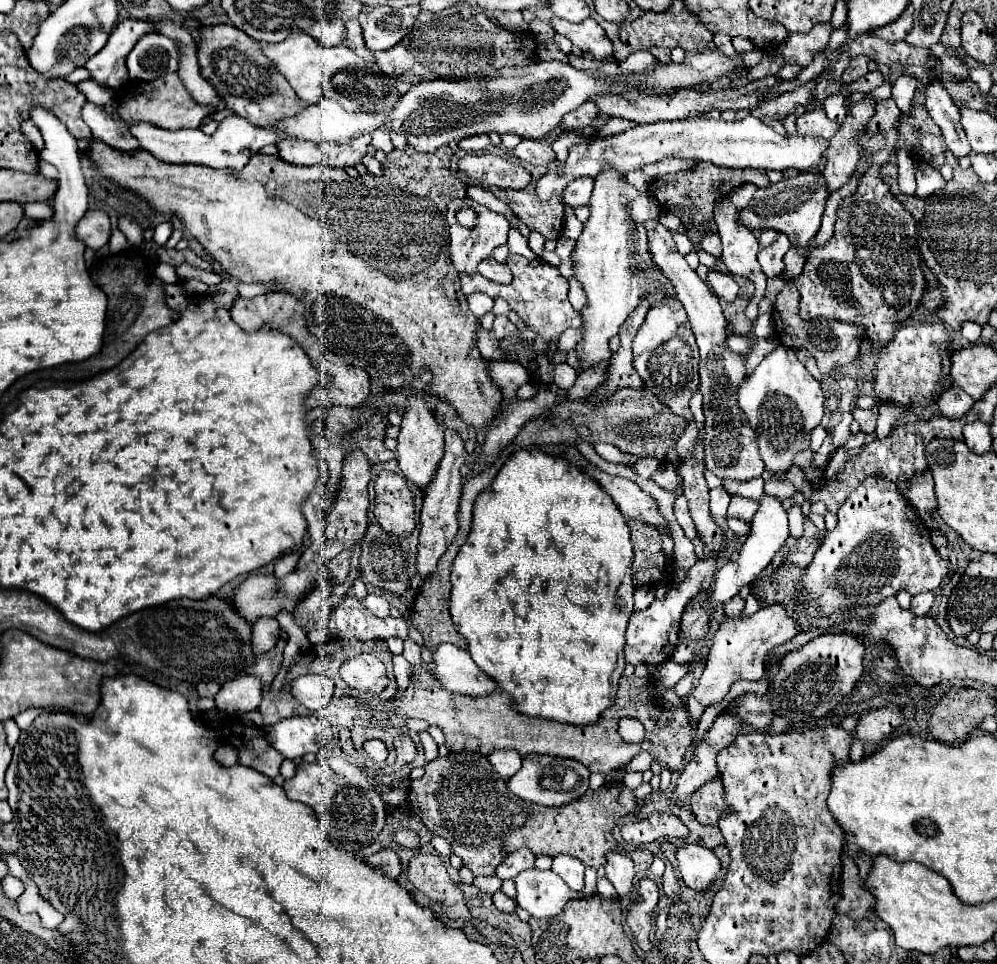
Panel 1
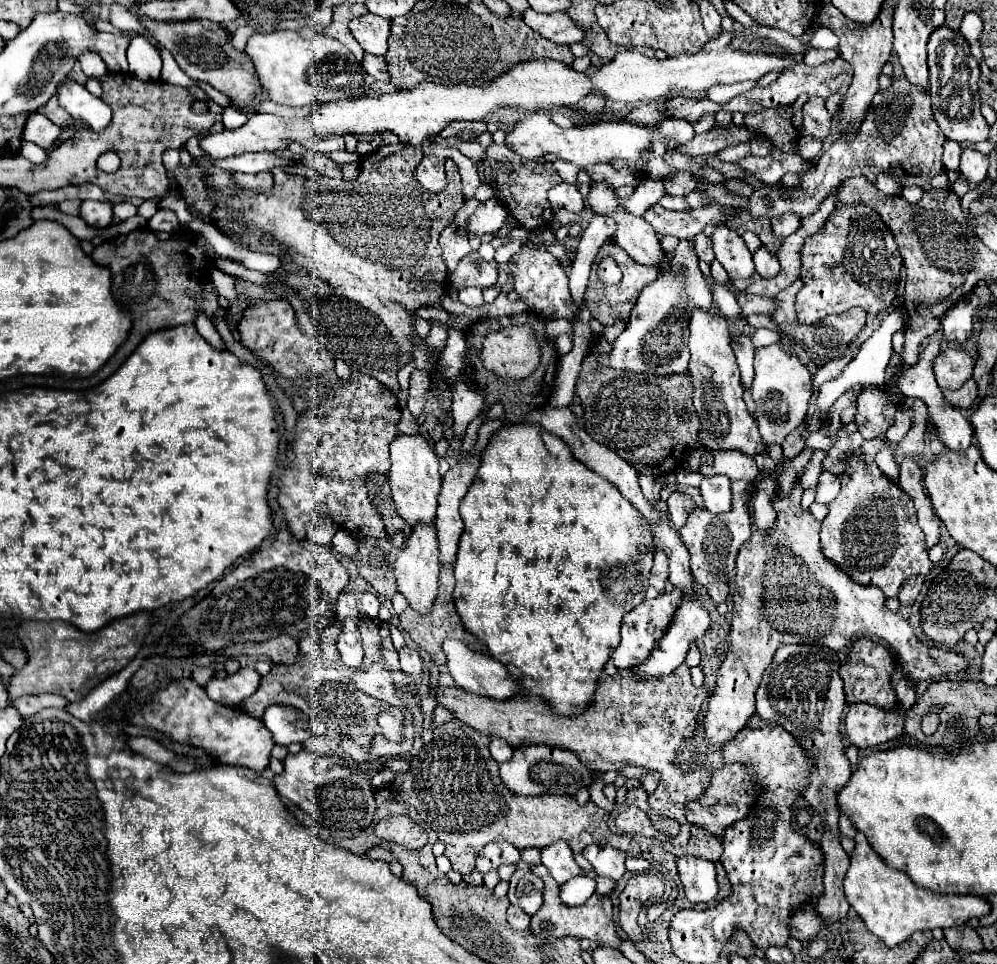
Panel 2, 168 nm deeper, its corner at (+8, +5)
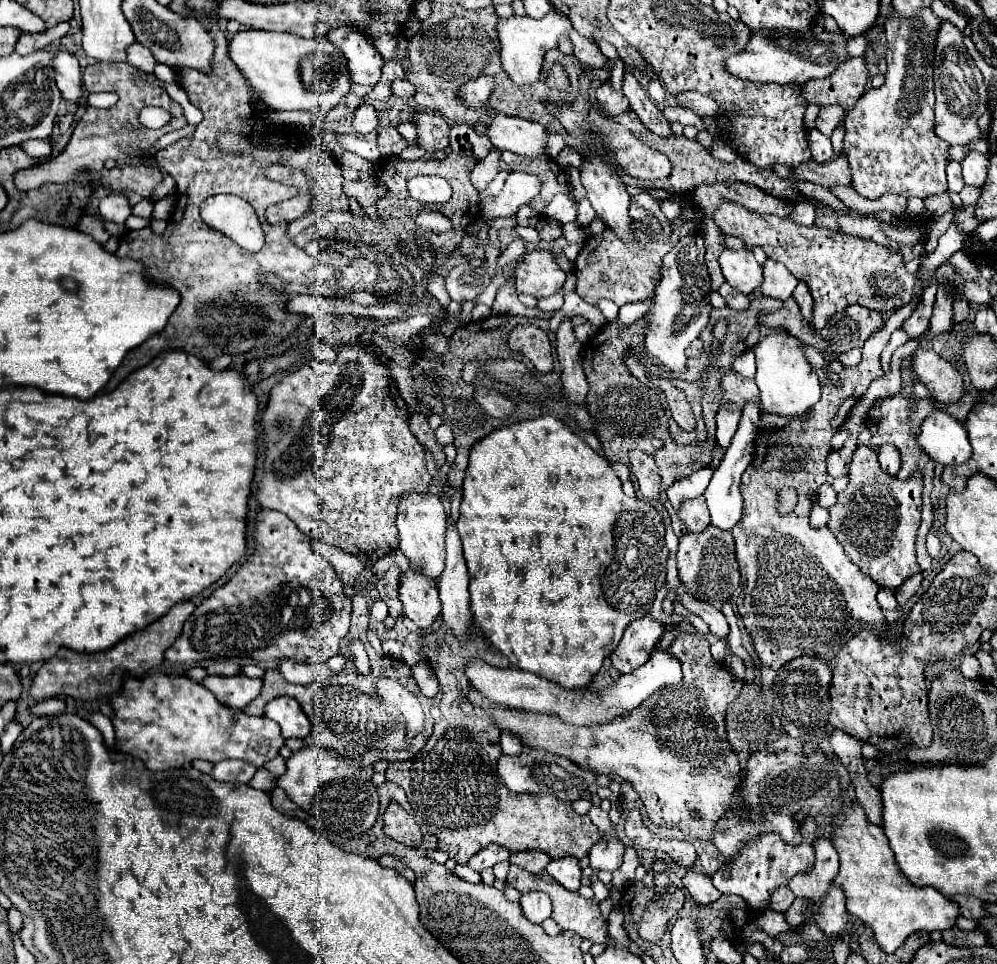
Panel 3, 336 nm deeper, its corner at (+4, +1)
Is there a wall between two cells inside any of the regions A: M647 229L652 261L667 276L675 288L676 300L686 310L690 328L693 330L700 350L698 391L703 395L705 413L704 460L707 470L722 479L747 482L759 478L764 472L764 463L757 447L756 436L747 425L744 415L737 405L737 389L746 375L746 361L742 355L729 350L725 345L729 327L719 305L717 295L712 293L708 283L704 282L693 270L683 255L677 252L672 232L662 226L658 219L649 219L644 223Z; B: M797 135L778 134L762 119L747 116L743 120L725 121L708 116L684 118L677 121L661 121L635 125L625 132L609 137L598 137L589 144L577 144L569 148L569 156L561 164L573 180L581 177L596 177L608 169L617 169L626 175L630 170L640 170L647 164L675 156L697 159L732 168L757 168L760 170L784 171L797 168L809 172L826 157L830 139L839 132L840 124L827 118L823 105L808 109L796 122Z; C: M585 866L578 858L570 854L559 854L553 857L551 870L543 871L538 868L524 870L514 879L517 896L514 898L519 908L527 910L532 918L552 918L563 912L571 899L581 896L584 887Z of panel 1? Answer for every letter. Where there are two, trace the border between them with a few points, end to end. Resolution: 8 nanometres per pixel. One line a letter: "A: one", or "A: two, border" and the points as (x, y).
A: one
B: two, border (798, 134), (814, 134), (829, 140)
C: two, border (551, 870), (557, 873), (573, 889), (580, 892)

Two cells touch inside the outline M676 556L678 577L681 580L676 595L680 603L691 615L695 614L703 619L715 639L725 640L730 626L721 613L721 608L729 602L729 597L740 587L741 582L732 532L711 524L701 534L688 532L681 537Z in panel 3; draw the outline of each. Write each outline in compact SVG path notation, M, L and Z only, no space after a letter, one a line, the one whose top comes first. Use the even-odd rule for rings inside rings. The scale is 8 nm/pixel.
M711 524L701 534L688 532L681 537L676 556L678 577L686 585L687 590L690 590L694 597L708 602L718 610L729 602L733 591L740 587L740 569L732 532Z
M683 582L680 583L679 588L676 590L676 595L679 597L680 603L688 609L691 615L695 614L703 619L715 639L725 640L728 637L730 626L721 610L709 605L706 601L701 601L701 599L694 597L694 594L687 590Z

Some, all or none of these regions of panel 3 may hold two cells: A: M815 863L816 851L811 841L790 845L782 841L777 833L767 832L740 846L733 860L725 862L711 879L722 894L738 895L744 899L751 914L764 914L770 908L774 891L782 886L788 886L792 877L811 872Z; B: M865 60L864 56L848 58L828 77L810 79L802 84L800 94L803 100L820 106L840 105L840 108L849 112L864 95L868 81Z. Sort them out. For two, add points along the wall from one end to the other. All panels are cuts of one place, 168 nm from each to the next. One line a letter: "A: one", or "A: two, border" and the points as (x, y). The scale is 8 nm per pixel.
A: one
B: one

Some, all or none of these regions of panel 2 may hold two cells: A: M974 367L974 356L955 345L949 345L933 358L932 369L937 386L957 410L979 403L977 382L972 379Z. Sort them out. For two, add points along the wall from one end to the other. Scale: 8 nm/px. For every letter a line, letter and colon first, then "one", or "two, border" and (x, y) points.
A: two, border (971, 378), (969, 377), (956, 389), (942, 391)

